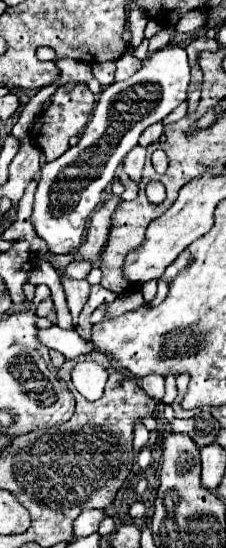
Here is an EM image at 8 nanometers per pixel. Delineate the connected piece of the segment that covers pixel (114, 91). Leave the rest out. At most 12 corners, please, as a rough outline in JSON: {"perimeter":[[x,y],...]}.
{"perimeter":[[185,49],[105,87],[79,143],[41,165],[31,219],[51,253],[149,125],[185,101]]}

